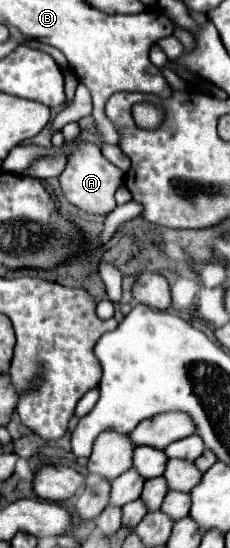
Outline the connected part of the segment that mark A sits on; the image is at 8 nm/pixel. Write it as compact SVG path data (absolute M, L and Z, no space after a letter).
M70 122L62 128L62 134L64 134L64 140L74 144L74 152L72 156L68 158L68 164L66 164L66 170L60 174L60 186L62 186L62 192L64 196L78 208L86 210L86 212L92 212L92 214L110 214L114 208L116 208L116 202L114 202L114 192L116 188L124 182L124 174L120 168L112 166L104 156L102 152L94 146L94 144L88 144L88 142L76 142L76 136L80 134L80 126L78 122Z

